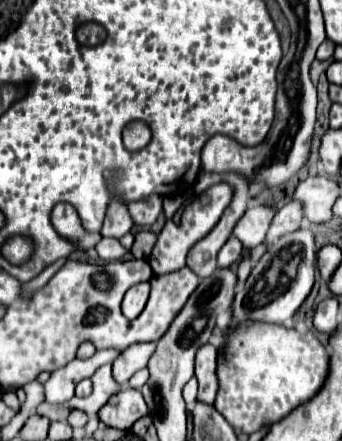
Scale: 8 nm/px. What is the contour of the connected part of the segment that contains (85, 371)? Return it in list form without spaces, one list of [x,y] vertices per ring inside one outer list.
[[[108,348],[98,350],[88,360],[72,360],[64,368],[58,368],[50,374],[50,378],[44,382],[44,398],[50,404],[62,404],[74,396],[74,388],[80,380],[90,378],[102,364],[114,362],[120,356],[120,350]]]

